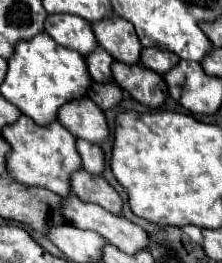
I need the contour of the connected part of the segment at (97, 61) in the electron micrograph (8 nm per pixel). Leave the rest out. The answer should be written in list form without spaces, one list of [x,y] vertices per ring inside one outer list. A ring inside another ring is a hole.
[[[97,48],[93,54],[89,54],[87,58],[87,66],[91,70],[91,76],[93,80],[99,80],[99,82],[107,82],[107,80],[113,80],[111,76],[111,64],[115,62],[115,58],[109,56],[109,52],[105,52],[103,48]]]

